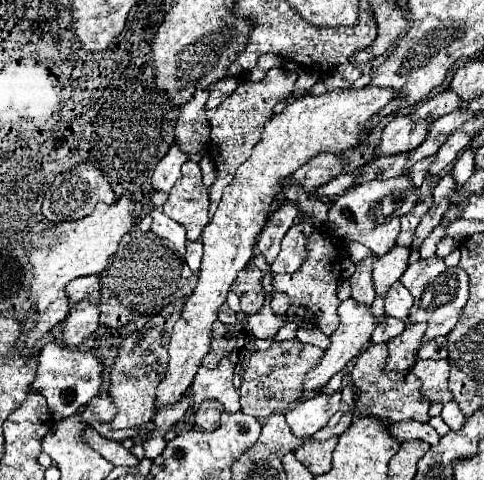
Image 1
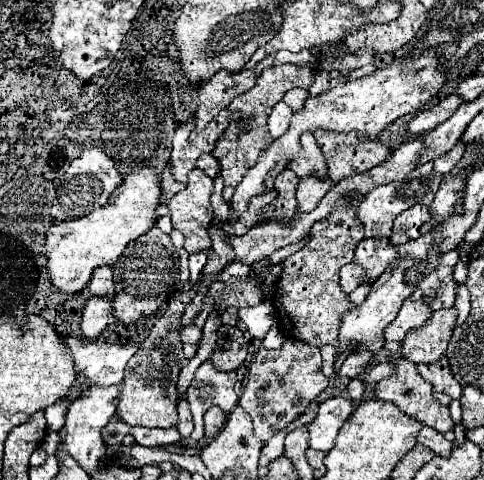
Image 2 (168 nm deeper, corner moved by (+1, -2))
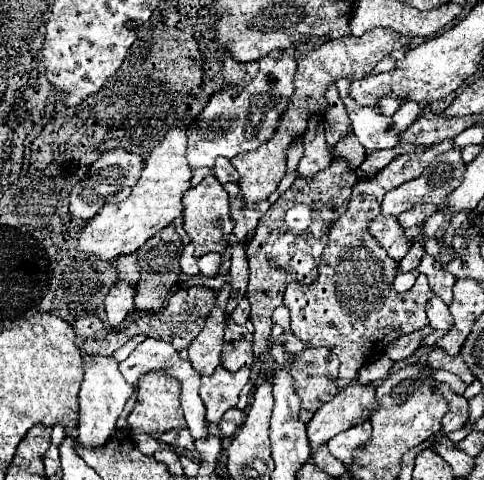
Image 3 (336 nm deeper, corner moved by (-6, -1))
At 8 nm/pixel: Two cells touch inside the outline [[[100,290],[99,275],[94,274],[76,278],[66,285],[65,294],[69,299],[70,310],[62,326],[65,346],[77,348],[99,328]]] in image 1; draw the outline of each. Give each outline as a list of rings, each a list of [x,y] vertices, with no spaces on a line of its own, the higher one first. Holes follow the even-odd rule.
[[[91,274],[76,278],[66,285],[65,294],[70,304],[85,300],[90,304],[99,305],[100,294],[99,275]]]
[[[85,300],[69,305],[70,310],[62,326],[63,343],[67,347],[77,348],[99,328],[100,309],[98,305]]]

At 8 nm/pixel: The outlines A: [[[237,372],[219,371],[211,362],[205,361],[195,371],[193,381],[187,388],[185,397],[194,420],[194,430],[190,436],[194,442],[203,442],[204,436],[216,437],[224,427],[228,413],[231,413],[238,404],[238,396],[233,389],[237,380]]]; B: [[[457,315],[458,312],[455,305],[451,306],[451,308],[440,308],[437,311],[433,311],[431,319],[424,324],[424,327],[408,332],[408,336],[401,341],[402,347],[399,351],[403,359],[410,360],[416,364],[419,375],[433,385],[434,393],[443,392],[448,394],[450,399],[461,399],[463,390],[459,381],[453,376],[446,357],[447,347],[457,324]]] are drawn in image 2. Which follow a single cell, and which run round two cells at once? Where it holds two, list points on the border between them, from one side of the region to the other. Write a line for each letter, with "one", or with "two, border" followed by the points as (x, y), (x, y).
A: two, border (227, 413), (220, 407), (213, 405), (203, 417), (204, 435)
B: two, border (445, 355), (441, 355), (434, 361), (421, 362), (416, 365)

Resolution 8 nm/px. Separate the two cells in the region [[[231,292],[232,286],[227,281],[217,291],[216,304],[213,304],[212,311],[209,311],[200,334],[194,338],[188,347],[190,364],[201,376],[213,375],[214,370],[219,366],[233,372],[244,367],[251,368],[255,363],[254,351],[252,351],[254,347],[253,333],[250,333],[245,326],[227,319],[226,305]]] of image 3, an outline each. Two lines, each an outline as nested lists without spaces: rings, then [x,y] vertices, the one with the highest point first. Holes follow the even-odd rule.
[[[227,281],[217,291],[216,304],[209,311],[200,334],[188,347],[190,364],[201,376],[213,375],[216,367],[221,366],[221,351],[228,322],[226,305],[231,292],[232,286]]]
[[[228,321],[221,351],[221,367],[230,372],[251,368],[255,363],[253,347],[253,333],[245,326]]]

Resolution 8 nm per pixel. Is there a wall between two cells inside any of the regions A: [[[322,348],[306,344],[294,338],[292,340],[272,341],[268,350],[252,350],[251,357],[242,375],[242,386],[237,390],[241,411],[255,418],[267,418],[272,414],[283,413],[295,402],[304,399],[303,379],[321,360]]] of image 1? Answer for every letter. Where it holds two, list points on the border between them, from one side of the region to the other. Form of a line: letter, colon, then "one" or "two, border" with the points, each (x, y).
A: one

